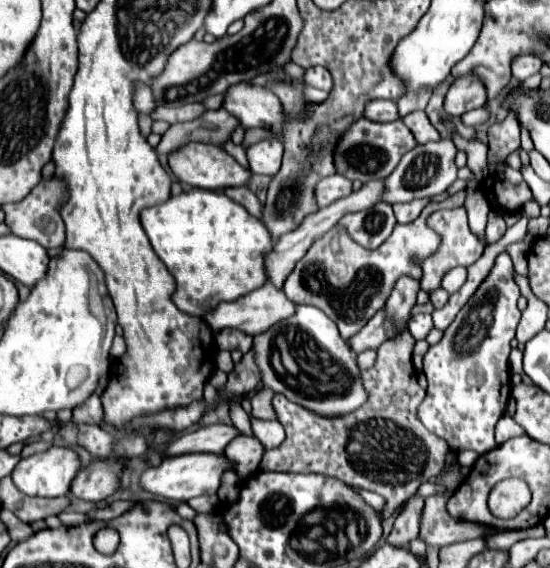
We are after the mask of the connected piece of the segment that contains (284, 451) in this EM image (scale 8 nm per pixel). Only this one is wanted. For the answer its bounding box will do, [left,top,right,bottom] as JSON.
[261,331,449,521]

